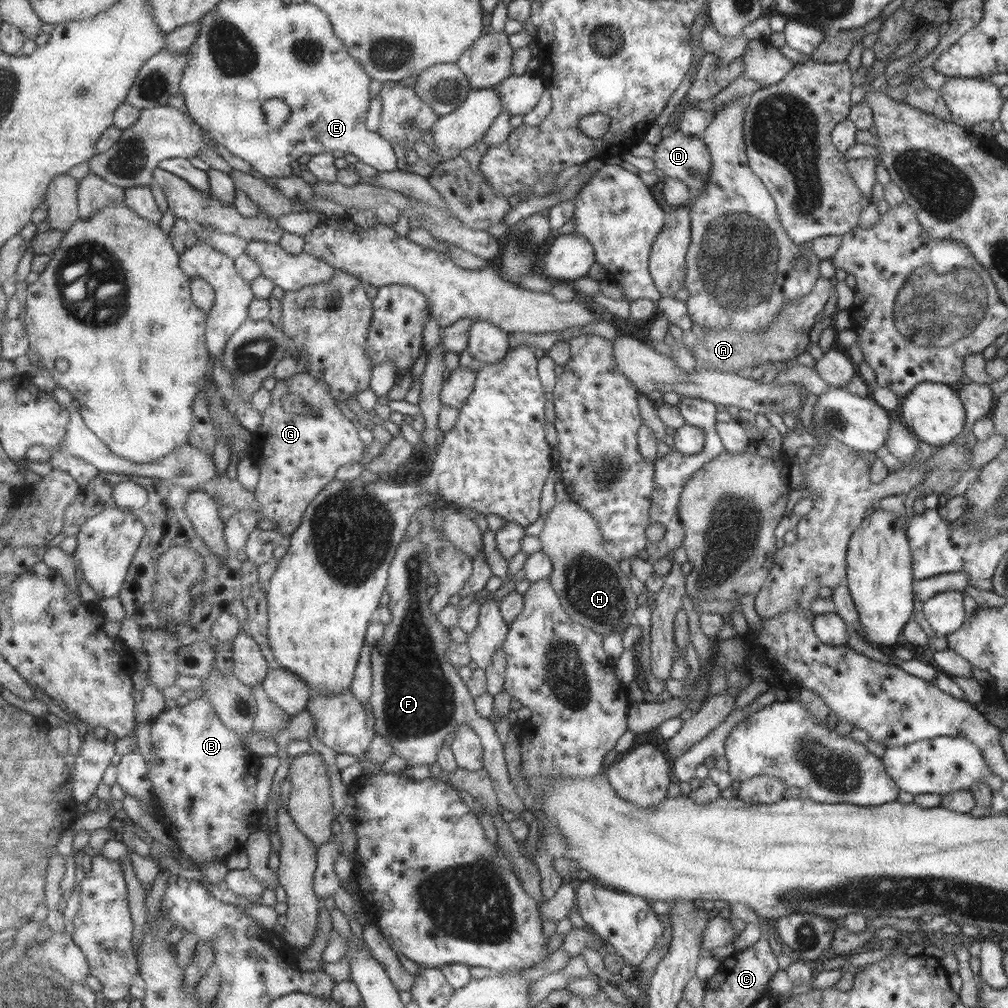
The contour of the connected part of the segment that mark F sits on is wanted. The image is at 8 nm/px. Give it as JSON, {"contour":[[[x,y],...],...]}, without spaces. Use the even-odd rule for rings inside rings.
{"contour":[[[419,535],[408,536],[397,550],[397,554],[391,564],[388,578],[390,602],[387,605],[392,614],[392,621],[385,627],[384,634],[372,649],[371,661],[373,661],[373,696],[370,704],[377,716],[377,735],[385,736],[391,746],[395,748],[395,754],[401,756],[407,767],[419,766],[419,764],[435,764],[439,759],[439,752],[445,744],[445,736],[451,734],[461,725],[467,724],[475,732],[479,733],[485,752],[485,769],[493,782],[493,788],[498,796],[500,807],[505,808],[515,815],[517,820],[523,819],[523,812],[527,810],[523,798],[517,794],[509,764],[505,762],[505,746],[501,739],[497,738],[497,729],[492,719],[485,718],[476,709],[476,698],[465,685],[466,681],[459,676],[458,668],[449,660],[448,648],[451,646],[452,635],[438,619],[438,615],[432,610],[432,597],[427,594],[429,590],[429,576],[433,574],[429,566],[427,548],[421,542]]]}

